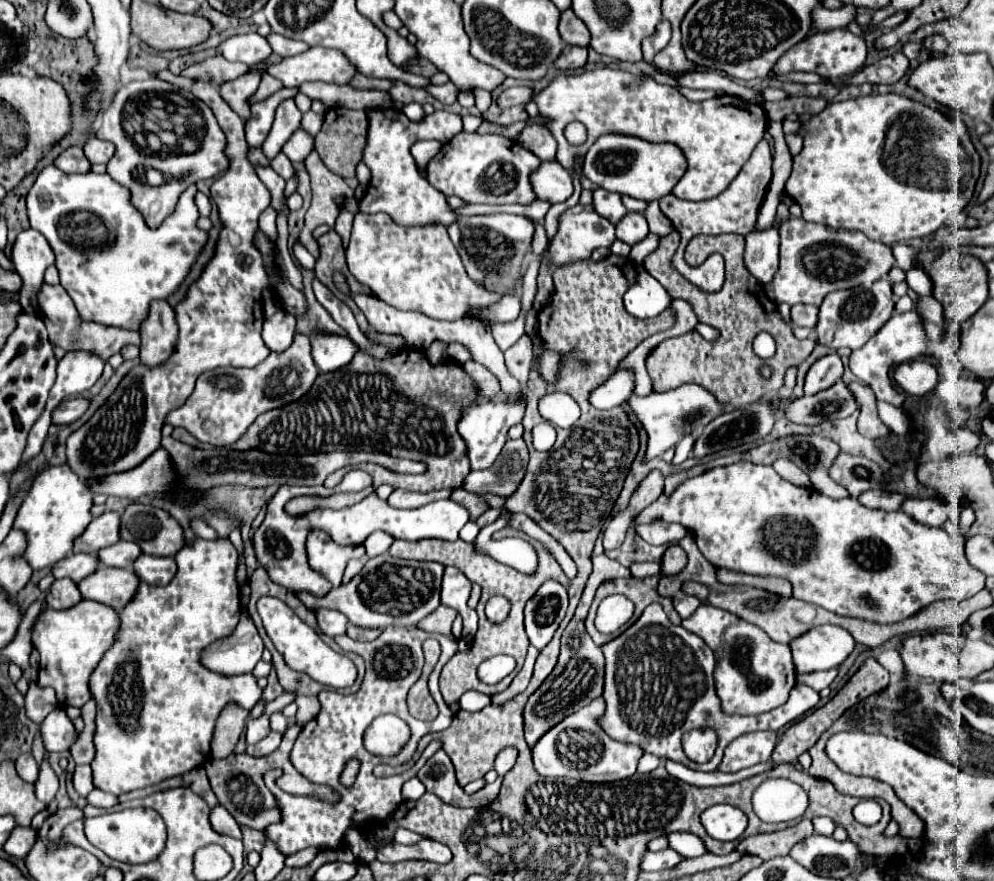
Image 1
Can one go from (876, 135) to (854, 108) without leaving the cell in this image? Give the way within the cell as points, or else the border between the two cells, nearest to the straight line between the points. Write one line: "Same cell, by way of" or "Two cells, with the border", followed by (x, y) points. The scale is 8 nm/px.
Same cell, by way of (866, 121)

